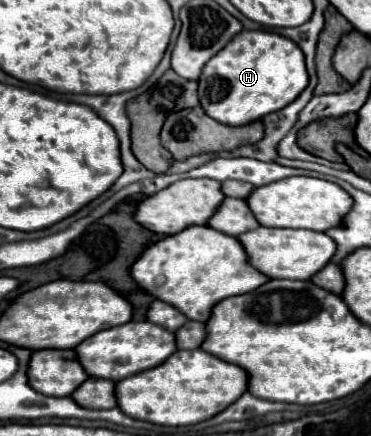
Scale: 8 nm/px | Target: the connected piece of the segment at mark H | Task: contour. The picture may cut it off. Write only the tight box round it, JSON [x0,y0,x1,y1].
[199,30,307,126]

